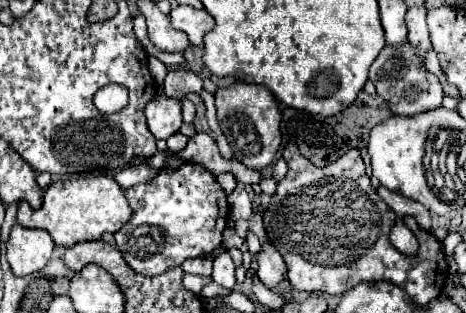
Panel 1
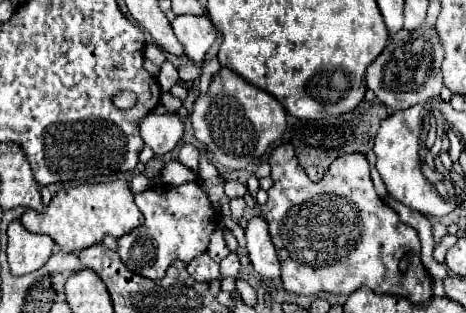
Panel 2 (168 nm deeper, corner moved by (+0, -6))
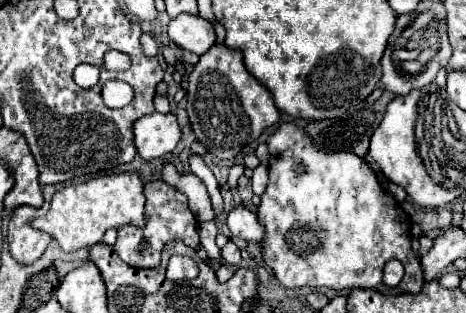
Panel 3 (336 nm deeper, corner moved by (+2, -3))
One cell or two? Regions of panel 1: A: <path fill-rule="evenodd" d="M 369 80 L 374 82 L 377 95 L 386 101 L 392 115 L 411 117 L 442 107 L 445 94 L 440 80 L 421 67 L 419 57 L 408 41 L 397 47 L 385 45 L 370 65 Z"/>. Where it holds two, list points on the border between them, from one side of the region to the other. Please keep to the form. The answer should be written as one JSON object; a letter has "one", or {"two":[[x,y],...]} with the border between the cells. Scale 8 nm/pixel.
{"A":"one"}

